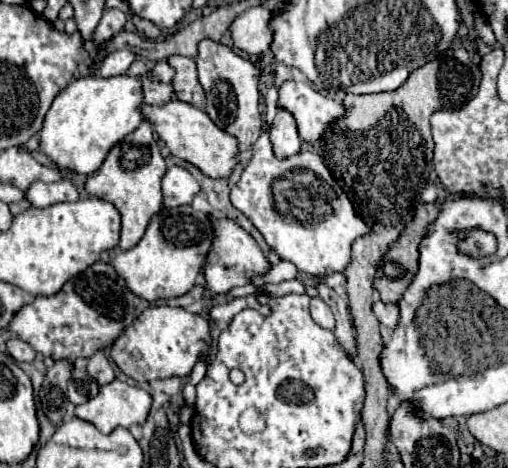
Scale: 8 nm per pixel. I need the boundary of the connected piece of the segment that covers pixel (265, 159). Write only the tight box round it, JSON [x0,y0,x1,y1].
[231,133,371,277]

